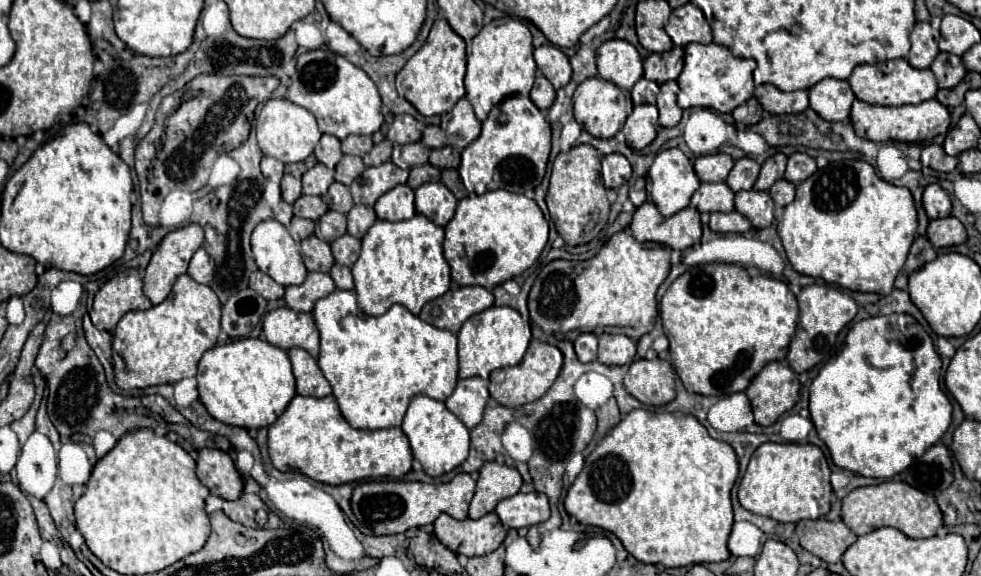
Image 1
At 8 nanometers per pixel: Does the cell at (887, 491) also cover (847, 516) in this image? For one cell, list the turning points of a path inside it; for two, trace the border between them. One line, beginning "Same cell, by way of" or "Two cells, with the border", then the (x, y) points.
Same cell, by way of (869, 505)

